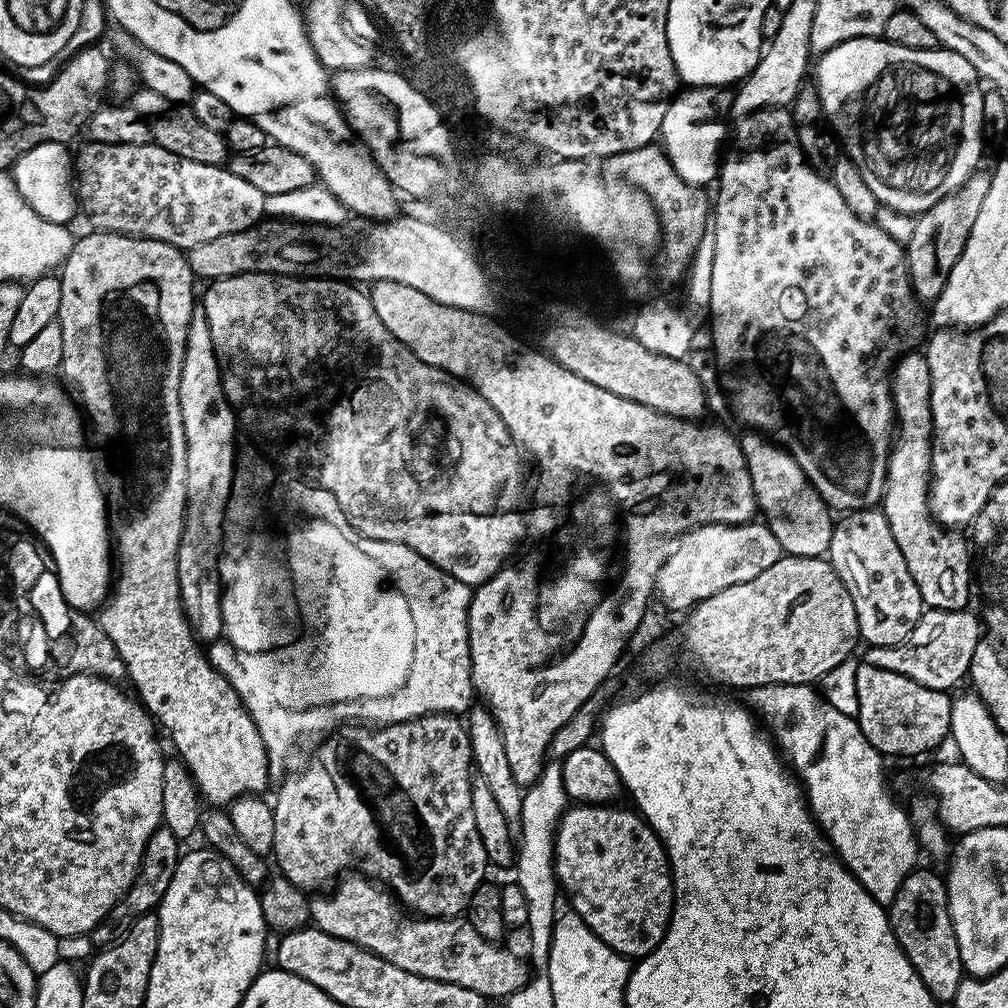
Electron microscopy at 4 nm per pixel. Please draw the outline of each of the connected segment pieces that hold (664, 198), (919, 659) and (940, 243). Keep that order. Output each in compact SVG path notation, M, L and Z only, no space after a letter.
M655 143L645 148L623 152L617 156L607 157L608 168L617 177L617 181L637 188L652 203L660 220L660 243L658 245L658 260L660 268L668 280L676 280L685 275L686 269L692 263L700 240L705 236L710 224L710 196L703 187L682 182L668 161L664 149Z
M929 608L921 616L918 623L916 623L912 633L901 644L895 644L889 648L869 647L867 649L868 656L866 656L866 660L867 663L878 666L882 670L890 670L894 674L902 674L922 686L930 686L939 692L948 692L952 690L952 687L960 679L963 681L967 677L970 658L974 658L974 646L978 646L980 639L982 639L982 620L977 613L975 616L972 610L968 608L963 608L962 610Z
M977 170L958 190L946 194L930 210L919 213L915 217L913 238L906 245L908 254L908 276L912 280L912 289L921 301L931 302L942 294L946 286L946 278L950 278L950 270L954 270L954 262L962 254L966 246L966 238L970 238L970 229L978 219L978 209L986 199L990 186L991 171Z

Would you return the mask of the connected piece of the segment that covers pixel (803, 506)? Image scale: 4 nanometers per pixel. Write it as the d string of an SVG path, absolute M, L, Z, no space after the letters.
M748 430L745 436L739 437L739 442L750 474L752 493L756 495L756 507L762 516L764 512L763 519L774 538L778 538L781 553L806 558L823 557L830 546L834 516L798 462L759 430Z

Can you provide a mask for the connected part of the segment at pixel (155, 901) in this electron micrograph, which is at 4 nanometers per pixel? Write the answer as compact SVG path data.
M161 826L154 830L154 834L150 834L134 882L125 890L124 897L104 917L104 921L90 933L90 940L96 943L97 949L116 943L139 916L145 916L159 905L161 898L166 894L166 889L170 886L170 878L174 878L174 870L178 866L181 855L181 841L177 840L174 834L170 834L168 828Z

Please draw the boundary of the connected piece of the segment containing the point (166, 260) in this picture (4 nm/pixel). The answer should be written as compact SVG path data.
M92 230L89 233L89 236L84 236L81 240L79 237L73 243L70 254L65 258L58 272L58 279L62 286L62 302L58 317L58 323L62 326L62 362L59 371L64 372L65 378L63 377L63 379L66 381L67 387L74 393L79 407L86 413L87 419L90 421L91 435L92 432L96 435L101 450L108 455L108 465L102 468L102 487L110 517L110 536L114 541L116 573L110 595L99 609L101 612L100 616L98 615L98 623L102 630L110 636L110 641L114 642L114 646L117 647L118 654L121 655L122 662L125 663L127 679L132 680L133 686L136 687L134 689L135 695L148 709L153 721L163 731L165 728L172 735L172 744L176 747L175 755L183 760L184 765L188 767L192 777L196 780L196 787L200 789L201 797L209 805L227 806L240 796L267 793L270 777L268 775L268 751L258 734L258 726L254 726L246 706L240 701L240 696L232 688L230 681L208 661L205 649L196 633L193 632L192 626L188 622L188 616L184 613L184 604L180 601L178 550L186 527L188 492L186 490L186 430L182 426L182 406L178 406L178 382L182 378L182 358L186 354L186 334L190 326L190 318L198 306L197 281L194 279L194 273L188 264L187 255L181 249L170 246L166 242L147 240L141 236L127 236L117 232Z

